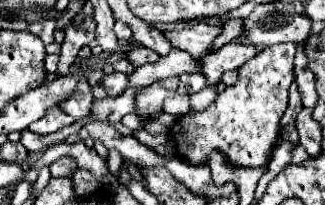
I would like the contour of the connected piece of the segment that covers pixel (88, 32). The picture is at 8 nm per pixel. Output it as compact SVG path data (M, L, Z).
M93 17L87 19L77 19L75 27L69 27L65 33L65 43L61 45L61 55L59 55L59 65L57 73L67 75L69 69L73 67L77 53L83 45L89 45L95 39L95 21Z

